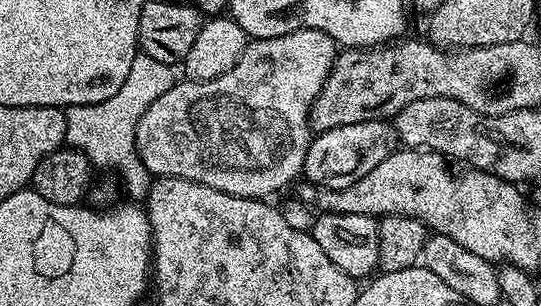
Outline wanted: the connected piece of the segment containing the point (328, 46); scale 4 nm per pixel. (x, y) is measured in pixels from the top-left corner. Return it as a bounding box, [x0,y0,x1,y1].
[135,29,336,199]

